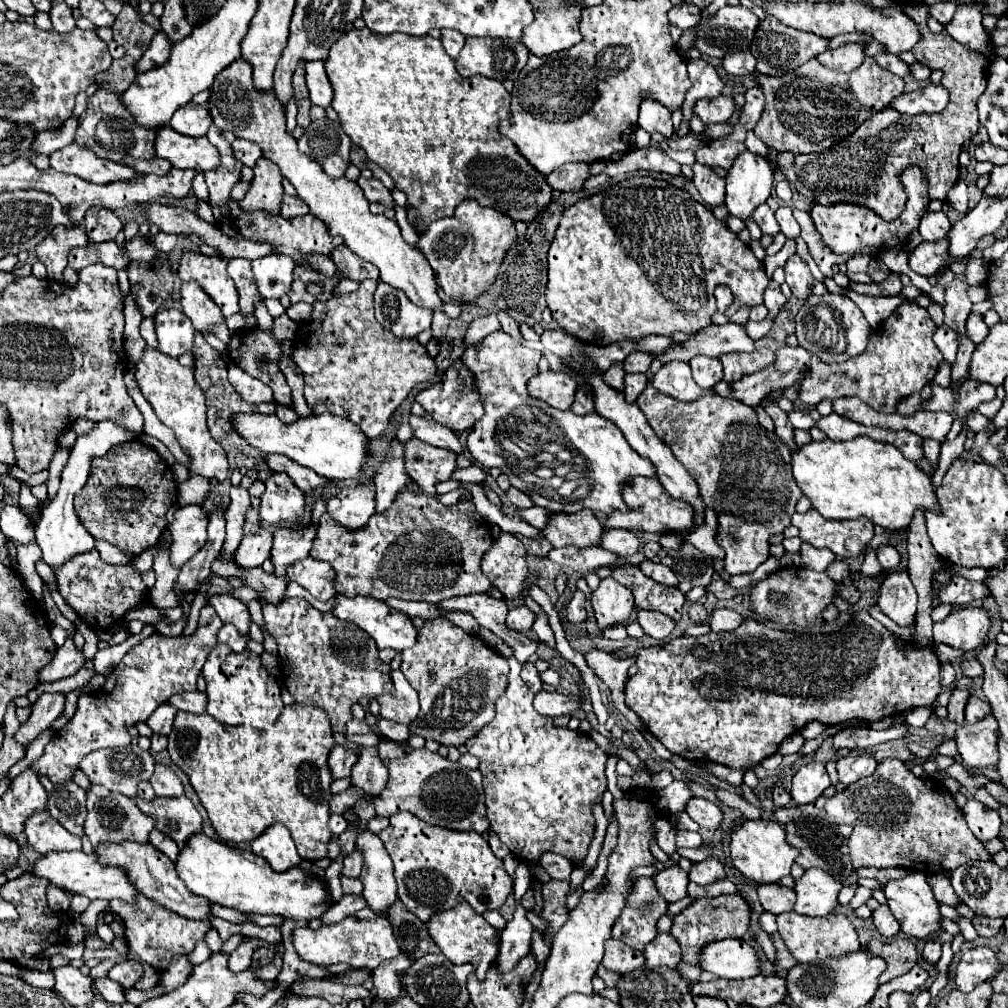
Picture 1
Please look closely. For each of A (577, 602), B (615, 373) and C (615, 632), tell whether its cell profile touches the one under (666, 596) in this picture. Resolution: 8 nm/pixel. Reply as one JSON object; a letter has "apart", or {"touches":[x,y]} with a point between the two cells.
{"A":"apart","B":"apart","C":"apart"}

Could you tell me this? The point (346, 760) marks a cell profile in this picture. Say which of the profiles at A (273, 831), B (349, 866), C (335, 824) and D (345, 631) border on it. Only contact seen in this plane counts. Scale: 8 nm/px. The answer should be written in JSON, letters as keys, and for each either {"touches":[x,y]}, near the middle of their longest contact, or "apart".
{"A":"apart","B":"apart","C":"apart","D":{"touches":[347,749]}}

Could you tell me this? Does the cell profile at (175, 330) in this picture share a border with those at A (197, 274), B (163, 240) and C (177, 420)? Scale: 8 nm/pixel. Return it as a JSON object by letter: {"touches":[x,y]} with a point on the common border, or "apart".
{"A":"apart","B":"apart","C":{"touches":[166,353]}}

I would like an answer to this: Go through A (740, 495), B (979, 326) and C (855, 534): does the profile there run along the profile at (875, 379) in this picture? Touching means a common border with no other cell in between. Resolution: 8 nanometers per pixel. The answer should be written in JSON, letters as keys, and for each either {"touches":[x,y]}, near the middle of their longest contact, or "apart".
{"A":{"touches":[734,399]},"B":"apart","C":"apart"}

